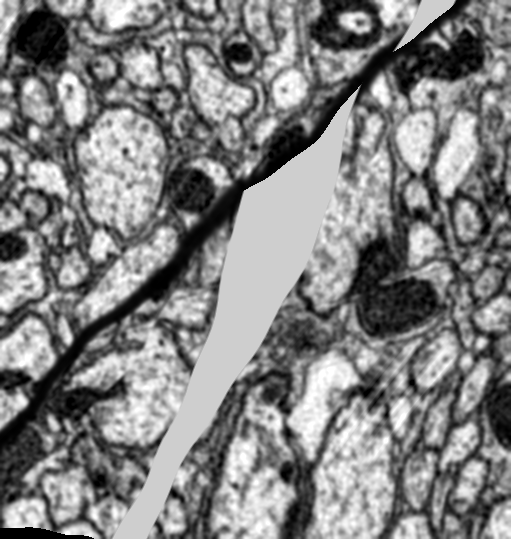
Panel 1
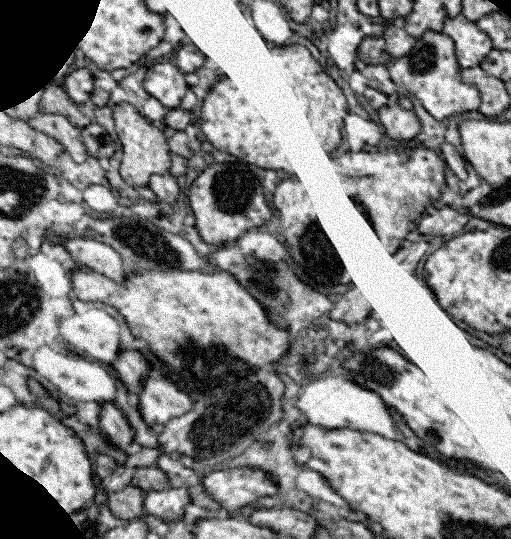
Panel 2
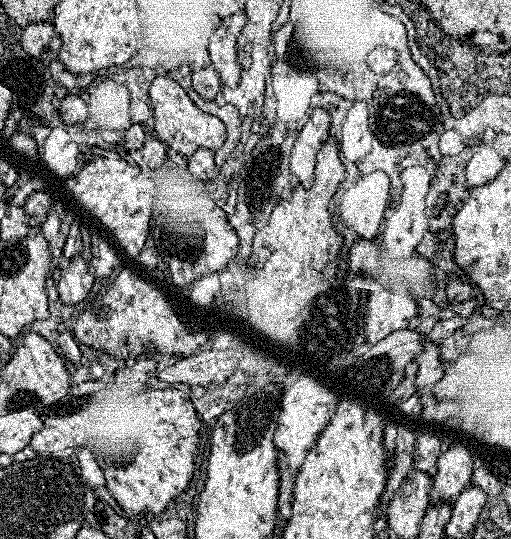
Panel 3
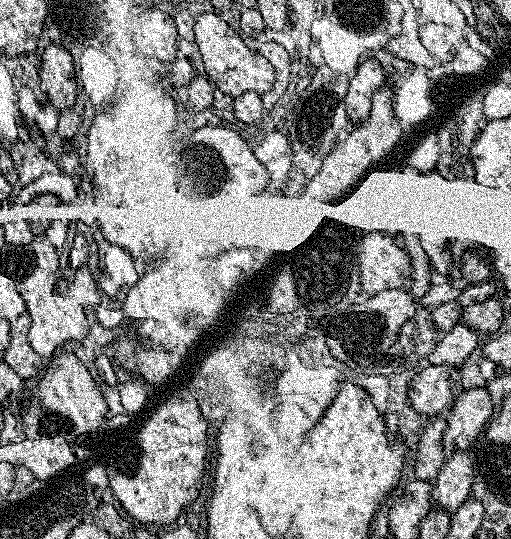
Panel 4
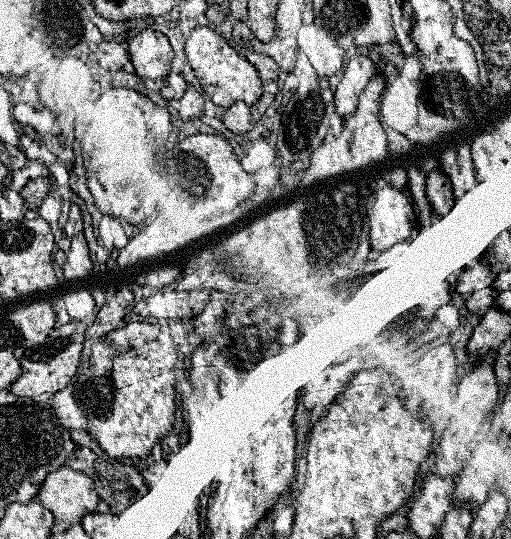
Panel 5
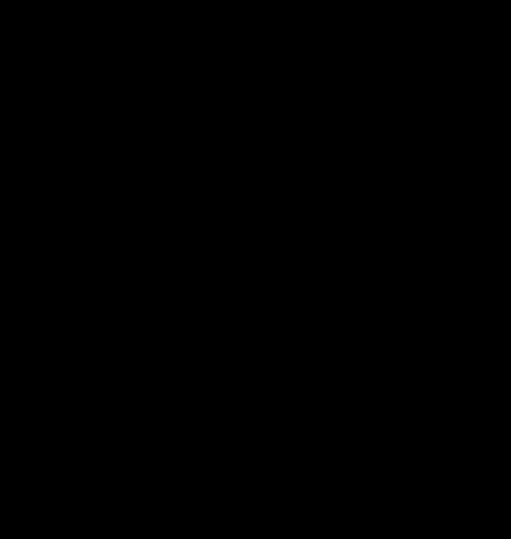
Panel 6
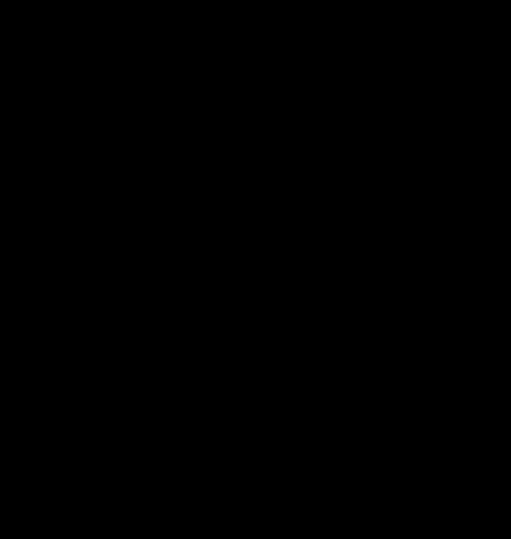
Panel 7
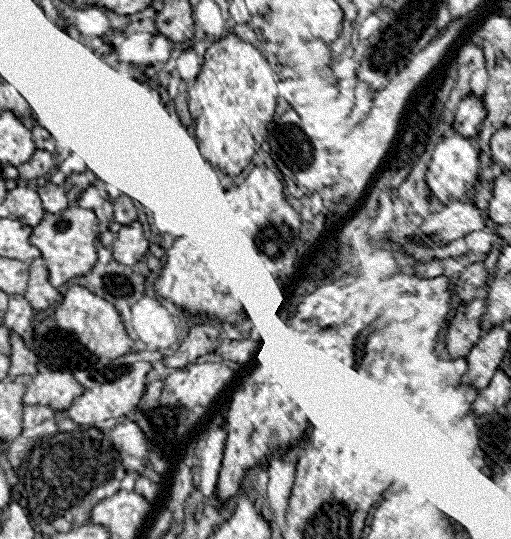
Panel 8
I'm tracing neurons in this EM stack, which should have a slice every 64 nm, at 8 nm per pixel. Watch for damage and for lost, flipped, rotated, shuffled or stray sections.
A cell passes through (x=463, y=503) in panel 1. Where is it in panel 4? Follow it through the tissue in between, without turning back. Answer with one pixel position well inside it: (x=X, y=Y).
(x=466, y=524)

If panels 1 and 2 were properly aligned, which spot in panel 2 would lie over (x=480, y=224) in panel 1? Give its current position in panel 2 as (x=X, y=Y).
(x=115, y=440)

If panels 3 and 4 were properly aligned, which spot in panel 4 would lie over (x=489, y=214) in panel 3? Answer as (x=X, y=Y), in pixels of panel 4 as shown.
(x=508, y=145)

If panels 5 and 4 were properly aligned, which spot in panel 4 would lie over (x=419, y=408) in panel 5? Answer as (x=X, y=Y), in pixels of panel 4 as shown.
(x=399, y=412)

